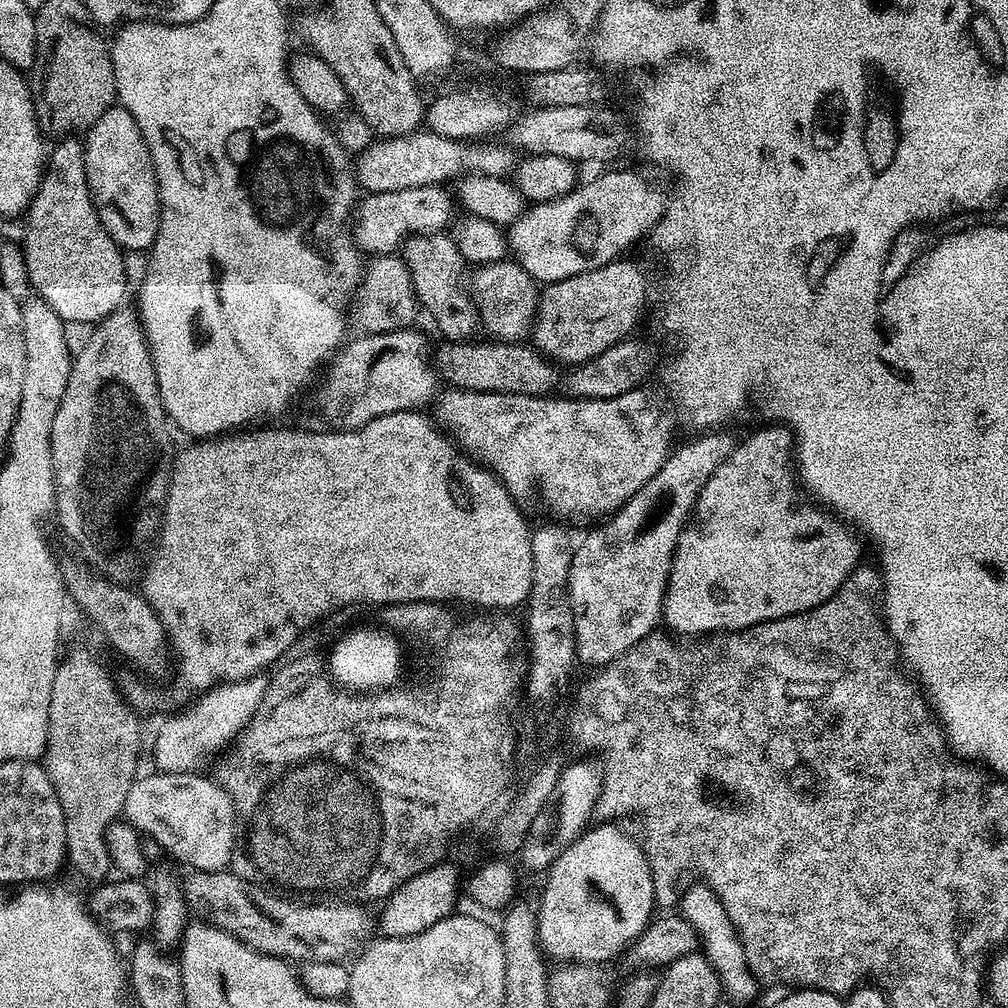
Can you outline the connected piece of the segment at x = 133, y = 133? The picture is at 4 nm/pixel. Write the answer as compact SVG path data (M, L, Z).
M119 106L110 107L106 114L102 114L102 118L98 118L98 122L94 122L94 126L88 129L82 143L86 182L106 234L110 234L110 238L114 238L116 245L124 252L144 252L151 249L160 225L160 191L150 150L146 146L146 138L142 138L142 130L138 130L138 122L134 122L126 109Z

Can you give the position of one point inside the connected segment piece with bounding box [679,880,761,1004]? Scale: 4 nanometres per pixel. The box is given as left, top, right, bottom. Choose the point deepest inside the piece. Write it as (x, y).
(720, 942)

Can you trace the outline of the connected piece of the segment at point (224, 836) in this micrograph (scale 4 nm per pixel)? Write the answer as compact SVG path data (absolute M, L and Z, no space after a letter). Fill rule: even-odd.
M159 770L153 771L153 776L144 776L144 774L137 775L136 781L130 786L130 794L126 794L126 802L124 803L124 810L122 813L123 819L136 827L137 832L141 837L148 837L156 839L158 844L163 848L163 851L168 856L172 855L173 861L179 862L181 860L184 864L189 864L192 870L197 872L223 872L229 867L228 864L232 860L232 851L236 848L236 820L238 824L238 813L235 804L232 803L232 796L225 790L221 784L216 783L211 775L204 776L200 772L183 772L182 774L170 774L169 772L161 772Z

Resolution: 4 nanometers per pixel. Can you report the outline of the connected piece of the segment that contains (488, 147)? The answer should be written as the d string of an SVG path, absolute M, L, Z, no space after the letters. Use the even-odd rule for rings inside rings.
M427 130L409 132L407 136L394 136L391 138L380 138L359 153L354 160L354 175L359 187L365 193L393 192L394 190L410 190L414 186L437 186L447 185L447 180L456 182L465 176L499 176L507 177L517 167L518 156L507 143L488 144L492 142L476 143L463 140L451 140L446 137L439 137Z

